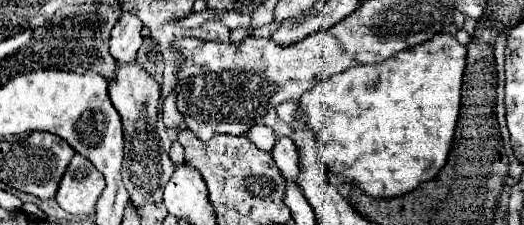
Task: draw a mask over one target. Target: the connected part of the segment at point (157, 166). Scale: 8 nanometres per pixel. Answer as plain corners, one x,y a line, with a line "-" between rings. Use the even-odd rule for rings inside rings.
140,61
126,65
118,63
118,77
114,81
108,81
108,93
116,107
116,111
122,117
124,125
124,161
122,161
122,179
124,187
130,193
130,203
134,207
142,207
150,201
162,201
164,187
172,173
176,171
176,165
167,154
162,154
160,139
154,127
156,121
156,109
158,109
158,97
160,87
152,79
152,75
140,65

